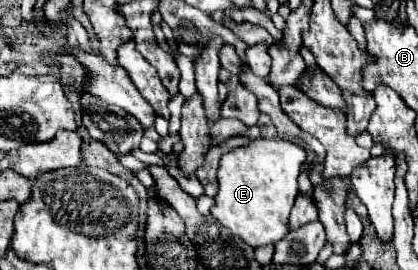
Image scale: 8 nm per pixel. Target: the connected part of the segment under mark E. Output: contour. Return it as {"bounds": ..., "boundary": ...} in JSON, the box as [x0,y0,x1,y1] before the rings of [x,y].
{"bounds":[212,139,306,247],"boundary":[[[254,139],[250,145],[224,153],[218,167],[218,193],[212,215],[250,247],[276,243],[288,233],[288,215],[298,195],[296,179],[304,159],[306,151],[286,139]]]}

